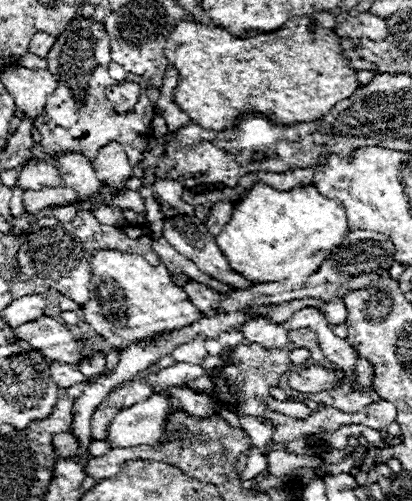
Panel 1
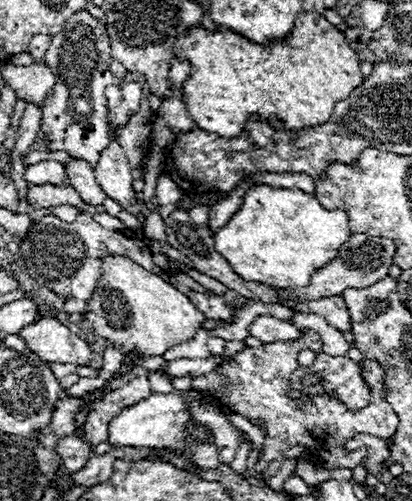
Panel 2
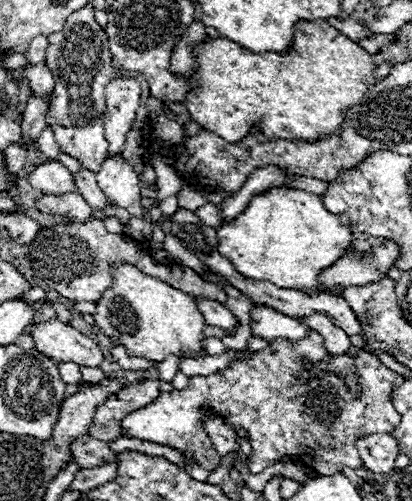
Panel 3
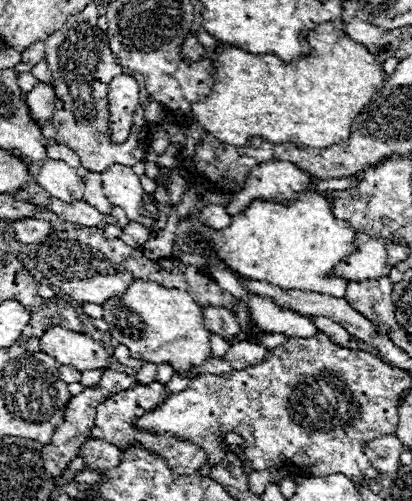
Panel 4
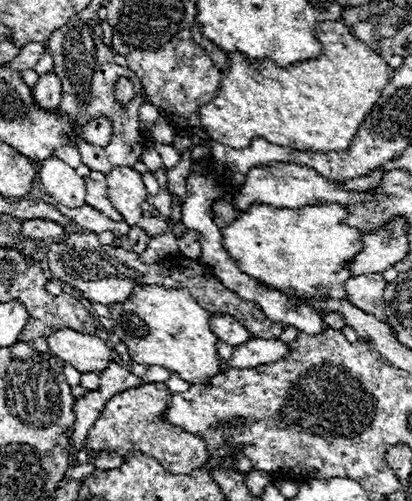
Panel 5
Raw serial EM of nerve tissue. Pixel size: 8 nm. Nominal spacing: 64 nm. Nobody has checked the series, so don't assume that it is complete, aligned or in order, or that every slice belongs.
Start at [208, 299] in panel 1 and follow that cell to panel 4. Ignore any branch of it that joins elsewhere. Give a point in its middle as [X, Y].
[221, 321]

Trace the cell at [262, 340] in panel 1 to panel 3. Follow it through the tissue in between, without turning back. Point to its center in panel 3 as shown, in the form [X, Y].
[267, 323]

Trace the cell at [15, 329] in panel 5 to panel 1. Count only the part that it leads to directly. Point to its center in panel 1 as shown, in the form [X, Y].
[28, 309]

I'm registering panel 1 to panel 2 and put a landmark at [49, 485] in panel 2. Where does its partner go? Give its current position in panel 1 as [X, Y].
[51, 482]

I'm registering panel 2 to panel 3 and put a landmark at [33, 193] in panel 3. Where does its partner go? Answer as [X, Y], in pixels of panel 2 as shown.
[33, 187]

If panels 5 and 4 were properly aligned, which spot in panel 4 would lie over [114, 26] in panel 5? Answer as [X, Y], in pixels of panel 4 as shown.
[113, 27]

